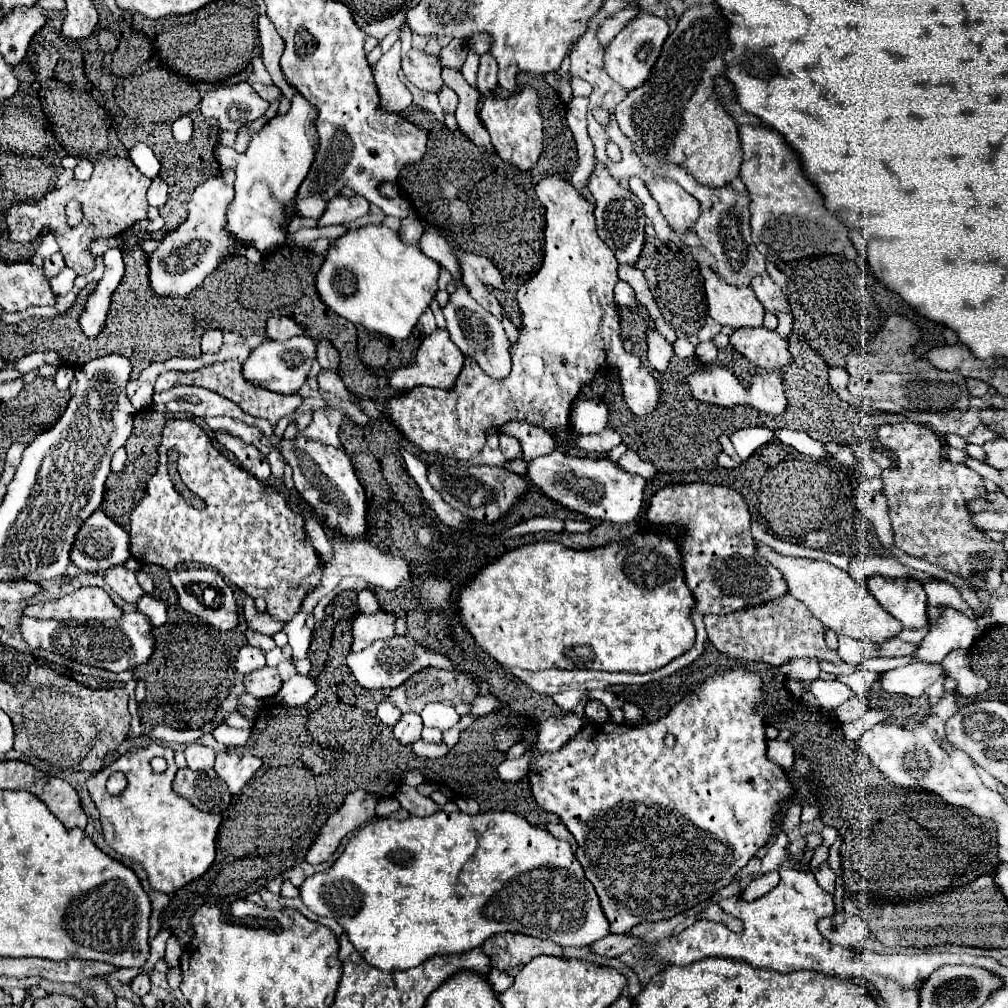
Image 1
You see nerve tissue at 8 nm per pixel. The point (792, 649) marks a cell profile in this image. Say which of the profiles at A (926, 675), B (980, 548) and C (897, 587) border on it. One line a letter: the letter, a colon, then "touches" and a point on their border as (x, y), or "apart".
A: apart
B: apart
C: apart

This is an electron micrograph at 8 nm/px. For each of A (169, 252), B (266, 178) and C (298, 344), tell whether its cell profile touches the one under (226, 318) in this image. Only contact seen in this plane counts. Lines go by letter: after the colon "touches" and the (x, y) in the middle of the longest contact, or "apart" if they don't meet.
A: touches (167, 296)
B: touches (274, 248)
C: touches (310, 337)

